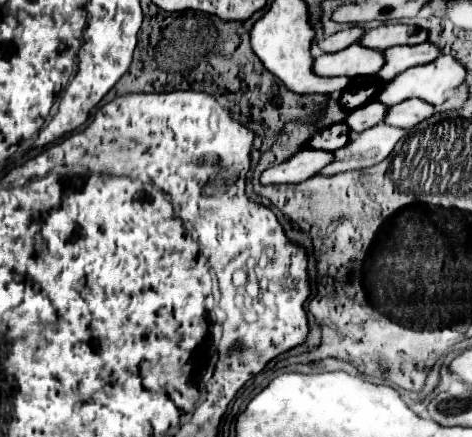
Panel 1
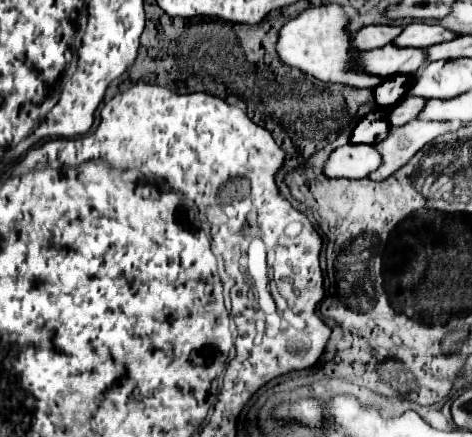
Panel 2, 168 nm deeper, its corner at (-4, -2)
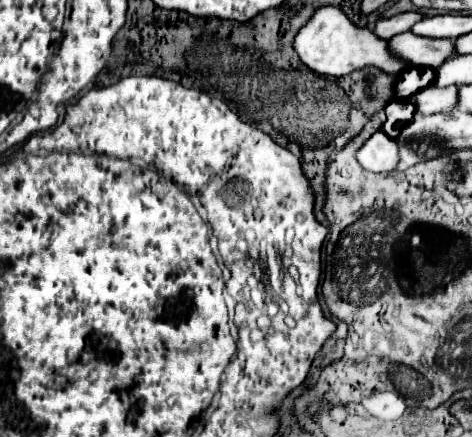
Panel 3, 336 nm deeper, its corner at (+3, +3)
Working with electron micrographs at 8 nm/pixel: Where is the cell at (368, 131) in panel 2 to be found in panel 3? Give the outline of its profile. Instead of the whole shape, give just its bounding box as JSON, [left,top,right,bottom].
[382,101,414,139]

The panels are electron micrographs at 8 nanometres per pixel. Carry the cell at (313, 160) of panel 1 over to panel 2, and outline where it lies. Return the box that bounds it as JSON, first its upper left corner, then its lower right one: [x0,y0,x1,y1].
[325,146,383,178]

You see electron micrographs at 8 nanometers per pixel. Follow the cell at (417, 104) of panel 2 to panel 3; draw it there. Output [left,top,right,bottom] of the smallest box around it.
[410,85,456,115]

